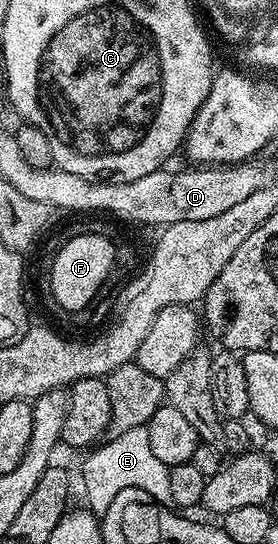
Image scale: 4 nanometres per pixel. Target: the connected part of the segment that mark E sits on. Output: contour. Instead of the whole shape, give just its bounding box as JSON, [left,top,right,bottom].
[84,426,171,513]

